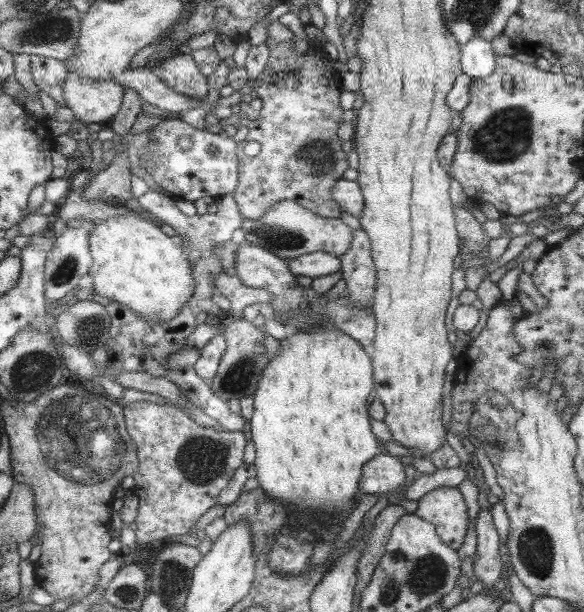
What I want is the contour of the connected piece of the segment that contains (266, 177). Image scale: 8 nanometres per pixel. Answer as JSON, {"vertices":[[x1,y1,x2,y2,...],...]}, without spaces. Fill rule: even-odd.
{"vertices":[[267,36,268,61,251,88,262,106,258,118,248,122,247,136,237,143,239,185,231,193,243,221,259,219,282,199,302,204,316,216,338,218,341,215,342,209,331,195,332,186,349,168,340,149,340,139,336,137,342,115,338,103,341,77,334,77,334,71,325,67,329,60,322,45,299,53,294,51,293,40,294,37,276,42],[248,141,260,145,254,156,242,152]]}

